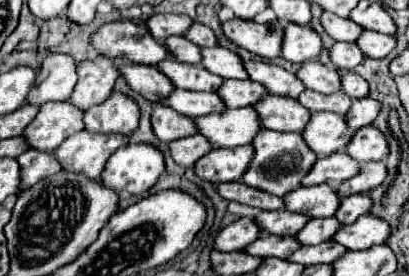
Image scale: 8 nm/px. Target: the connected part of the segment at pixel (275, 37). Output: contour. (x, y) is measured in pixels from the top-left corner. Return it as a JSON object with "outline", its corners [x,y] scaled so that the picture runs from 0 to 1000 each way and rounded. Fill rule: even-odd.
{"outline":[[[570,62],[540,83],[540,105],[560,149],[643,214],[682,207],[682,163],[692,149],[692,91],[682,76],[667,76],[658,91],[628,91],[619,76]]]}

